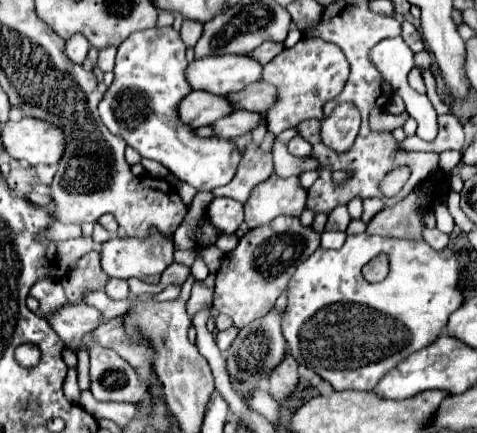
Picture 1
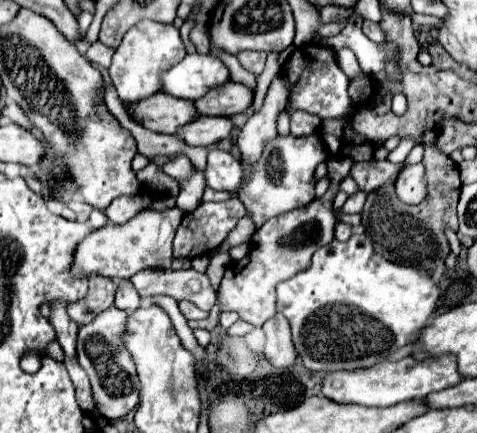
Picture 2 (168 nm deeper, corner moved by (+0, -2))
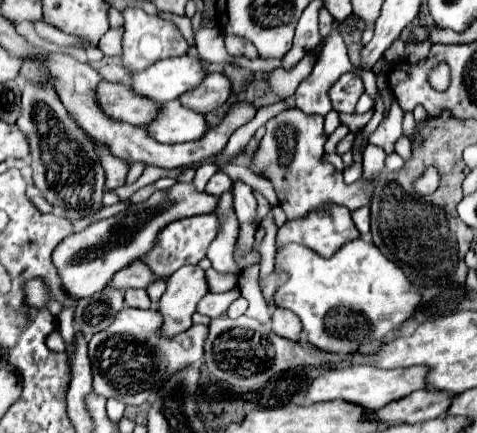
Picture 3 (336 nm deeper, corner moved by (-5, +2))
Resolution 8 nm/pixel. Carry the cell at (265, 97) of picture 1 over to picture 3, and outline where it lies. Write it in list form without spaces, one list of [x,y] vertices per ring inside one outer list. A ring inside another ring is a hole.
[[[205,74],[197,90],[181,94],[181,104],[199,114],[207,114],[219,108],[231,94],[231,82],[223,74]]]

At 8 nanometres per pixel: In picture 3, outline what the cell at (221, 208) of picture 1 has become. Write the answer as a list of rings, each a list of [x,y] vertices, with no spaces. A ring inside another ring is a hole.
[[[215,212],[203,214],[203,216],[191,216],[191,218],[175,220],[175,222],[167,224],[159,232],[155,246],[147,254],[141,256],[141,262],[145,262],[149,266],[149,270],[153,270],[153,274],[157,274],[157,278],[169,278],[181,266],[197,264],[199,260],[205,258],[209,244],[217,236],[217,228],[219,228],[219,220],[217,220]]]

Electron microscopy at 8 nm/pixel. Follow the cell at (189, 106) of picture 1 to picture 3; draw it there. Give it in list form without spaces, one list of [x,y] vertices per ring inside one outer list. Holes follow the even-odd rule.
[[[101,80],[97,84],[97,102],[109,118],[117,122],[127,122],[133,126],[147,126],[147,122],[157,118],[157,112],[161,104],[135,96],[129,86],[125,84],[113,84],[107,80]]]

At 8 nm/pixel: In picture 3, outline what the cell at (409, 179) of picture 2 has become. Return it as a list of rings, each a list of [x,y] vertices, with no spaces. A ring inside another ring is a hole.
[[[427,168],[425,174],[415,182],[415,188],[419,190],[419,194],[433,194],[439,186],[439,174],[435,168]]]

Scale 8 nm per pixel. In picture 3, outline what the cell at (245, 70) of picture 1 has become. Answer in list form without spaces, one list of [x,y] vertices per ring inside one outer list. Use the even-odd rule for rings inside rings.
[[[185,54],[177,58],[159,60],[153,66],[139,70],[137,74],[131,74],[129,84],[133,94],[163,104],[199,86],[203,76],[205,70],[201,66],[201,60],[191,54]]]

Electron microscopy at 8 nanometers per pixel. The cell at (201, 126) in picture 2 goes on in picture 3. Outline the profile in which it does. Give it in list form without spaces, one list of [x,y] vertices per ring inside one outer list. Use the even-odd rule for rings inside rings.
[[[179,100],[165,102],[161,106],[159,116],[149,122],[147,132],[153,140],[161,144],[179,144],[201,138],[205,130],[209,130],[205,118],[193,110],[185,110]]]

